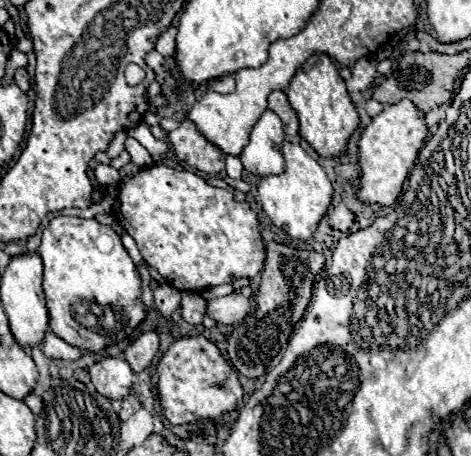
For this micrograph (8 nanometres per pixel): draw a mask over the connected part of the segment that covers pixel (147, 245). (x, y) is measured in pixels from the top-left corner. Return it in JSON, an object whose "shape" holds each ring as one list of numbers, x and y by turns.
{"shape":[[166,164,142,168,130,182,120,186,118,222,136,240,138,250,148,266,156,268,160,276,184,292,202,292,210,286,234,282,238,278,254,280,264,266,264,240,258,230,256,212,246,202,236,202,230,190,214,188,190,170,174,170]]}

